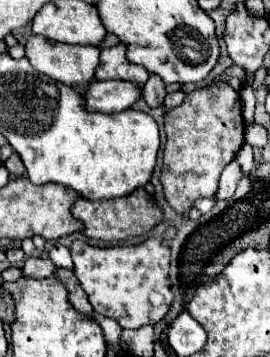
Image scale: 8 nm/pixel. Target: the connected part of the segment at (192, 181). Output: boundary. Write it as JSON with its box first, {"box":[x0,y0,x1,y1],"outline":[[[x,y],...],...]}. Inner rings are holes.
{"box":[161,83,245,215],"outline":[[[215,83],[187,93],[179,107],[165,113],[167,145],[161,183],[167,201],[175,211],[185,215],[195,199],[215,195],[225,165],[235,159],[243,145],[245,121],[241,107],[241,97],[229,83]]]}

